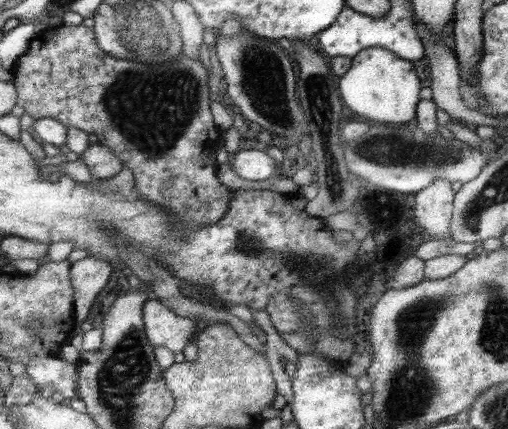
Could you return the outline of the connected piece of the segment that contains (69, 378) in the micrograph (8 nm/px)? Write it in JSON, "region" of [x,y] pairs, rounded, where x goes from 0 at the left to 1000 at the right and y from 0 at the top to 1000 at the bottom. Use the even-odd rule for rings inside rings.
{"region":[[[67,825],[67,839],[53,853],[53,867],[79,907],[104,900],[108,911],[138,930],[157,918],[161,876],[156,844],[140,846],[120,830]]]}

